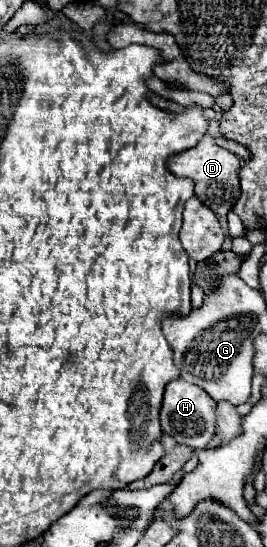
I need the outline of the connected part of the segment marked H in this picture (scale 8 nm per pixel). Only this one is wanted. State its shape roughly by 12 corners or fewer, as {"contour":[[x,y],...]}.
{"contour":[[182,378],[164,392],[162,430],[194,450],[214,436],[216,402]]}

